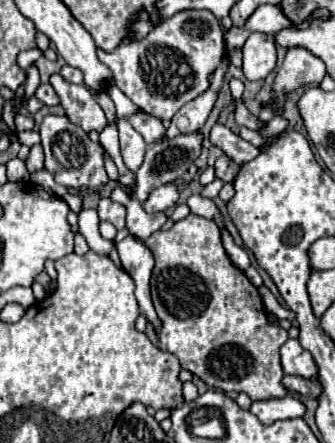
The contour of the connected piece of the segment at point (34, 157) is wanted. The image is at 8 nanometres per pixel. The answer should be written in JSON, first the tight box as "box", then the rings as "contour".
{"box":[26,147,44,173],"contour":[[[42,147],[40,149],[30,149],[28,153],[28,159],[26,159],[26,167],[30,173],[36,173],[44,167],[44,153],[42,153]]]}

